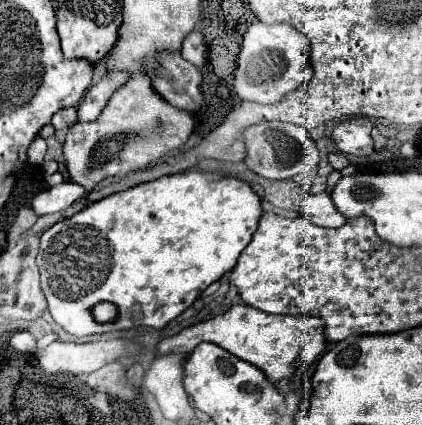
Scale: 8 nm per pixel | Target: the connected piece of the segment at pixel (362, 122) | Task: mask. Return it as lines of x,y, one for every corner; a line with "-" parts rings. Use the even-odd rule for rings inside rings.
353,117
337,123
331,139
339,153
369,157
375,151
371,129
373,129
373,123
367,117

